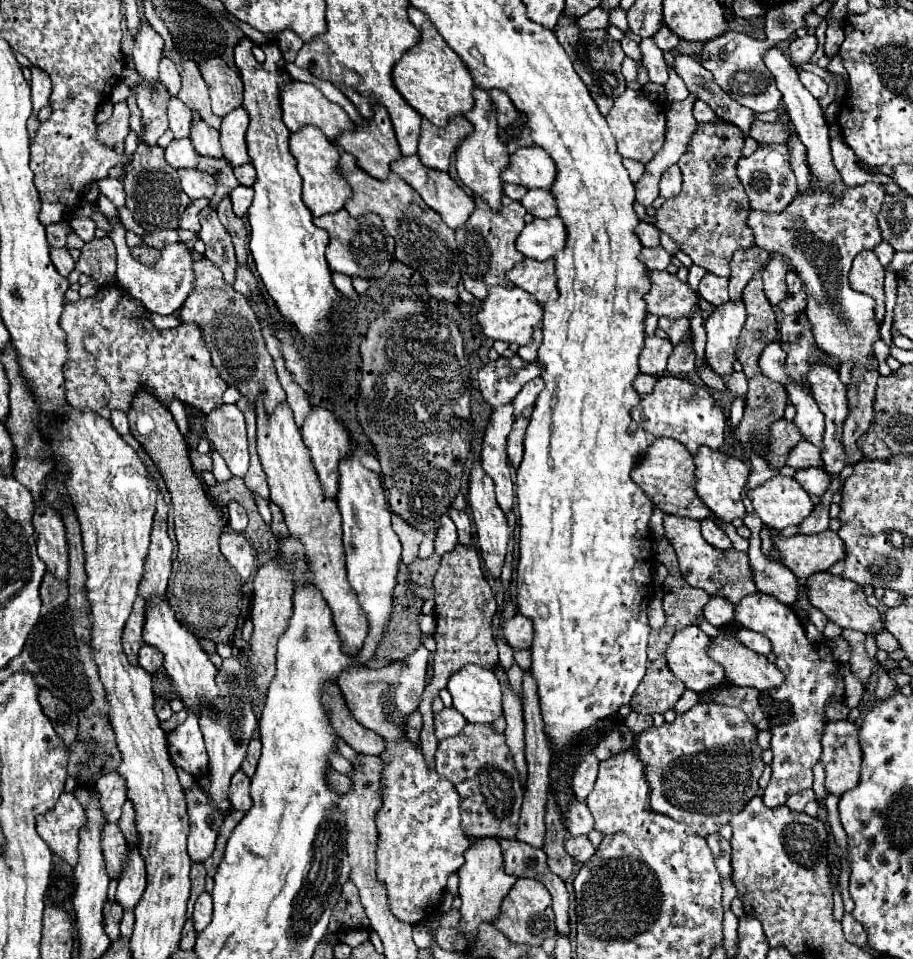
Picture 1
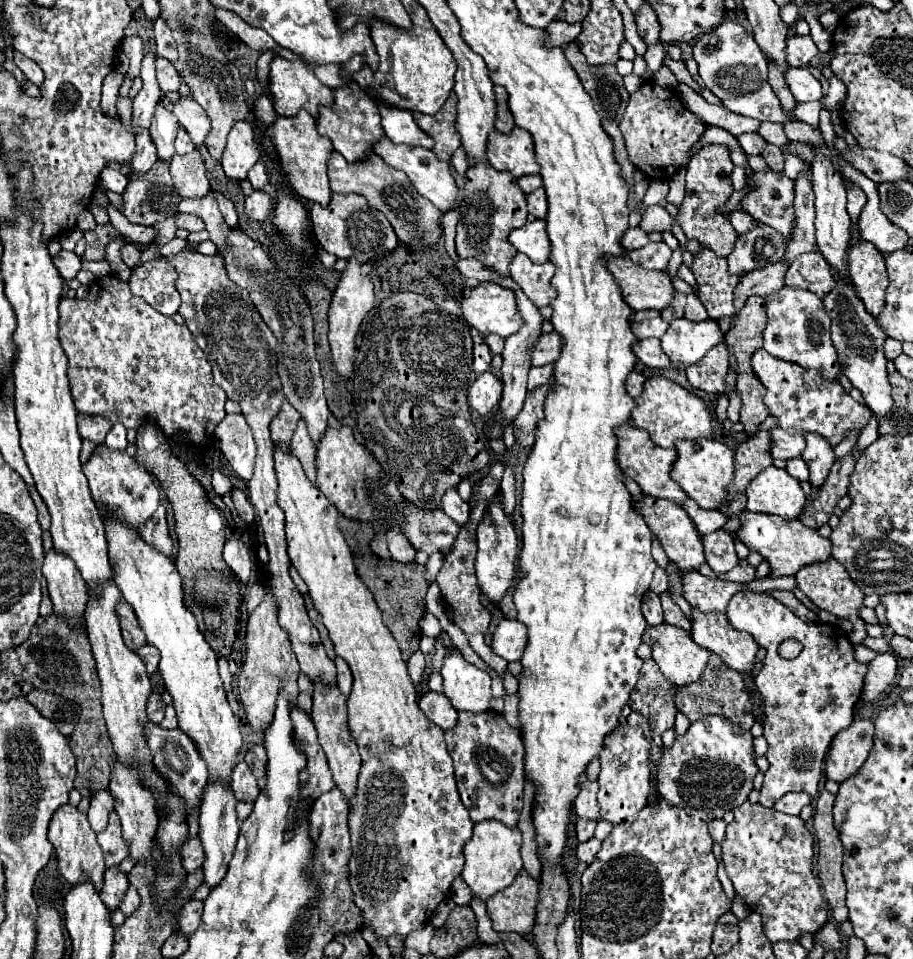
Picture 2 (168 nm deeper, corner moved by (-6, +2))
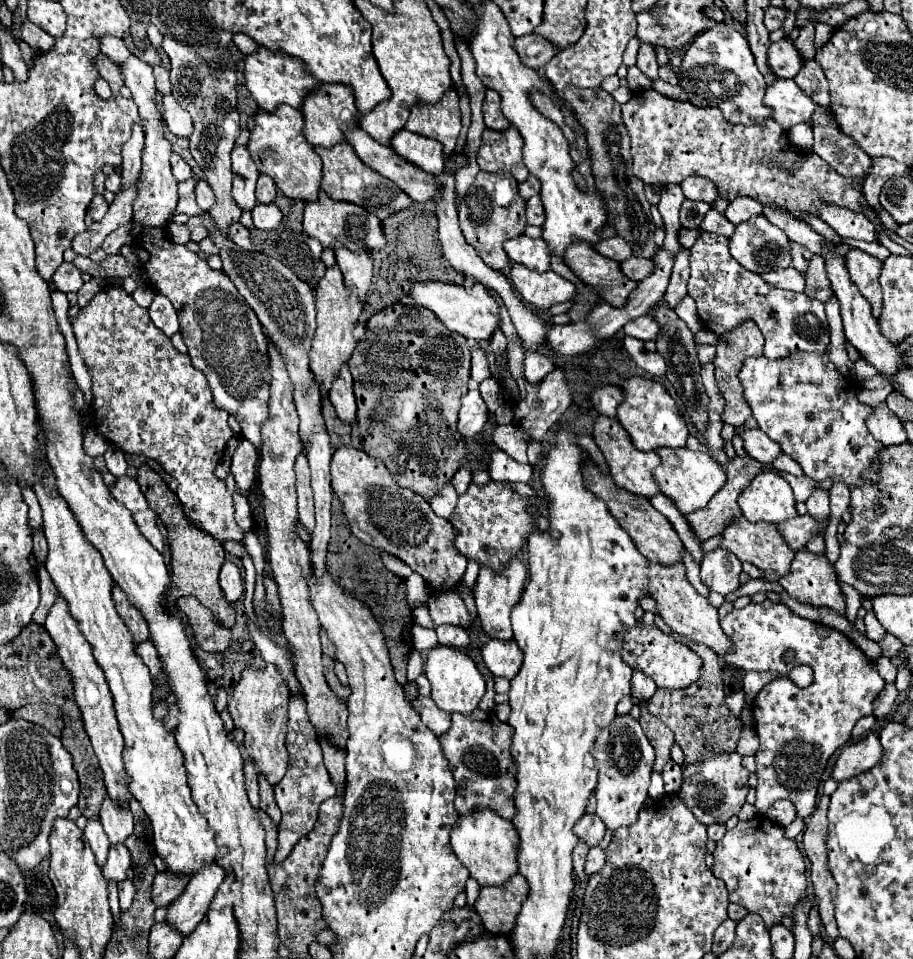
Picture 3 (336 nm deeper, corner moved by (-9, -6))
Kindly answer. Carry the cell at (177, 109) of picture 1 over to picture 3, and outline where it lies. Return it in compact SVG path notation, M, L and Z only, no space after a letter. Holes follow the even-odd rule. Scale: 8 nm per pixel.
M172 154L170 164L172 164L172 174L174 174L176 182L184 182L184 180L188 180L188 178L192 176L192 170L190 170L190 166L182 160L182 156Z

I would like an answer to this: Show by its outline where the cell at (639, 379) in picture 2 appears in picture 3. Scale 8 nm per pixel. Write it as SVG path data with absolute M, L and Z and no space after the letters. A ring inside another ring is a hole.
M602 386L590 394L590 404L598 414L616 418L616 408L622 402L622 390L616 386Z

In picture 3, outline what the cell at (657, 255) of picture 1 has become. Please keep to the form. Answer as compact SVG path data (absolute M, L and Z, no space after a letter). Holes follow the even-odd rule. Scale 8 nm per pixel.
M628 258L620 264L620 270L624 272L624 276L628 276L630 280L644 280L648 276L648 272L652 272L652 260L640 260L640 258Z

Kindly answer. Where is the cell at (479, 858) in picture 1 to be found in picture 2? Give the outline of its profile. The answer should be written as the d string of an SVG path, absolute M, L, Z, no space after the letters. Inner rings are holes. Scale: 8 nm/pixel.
M485 820L481 824L475 824L473 836L465 842L465 848L463 848L465 868L461 872L465 884L471 888L475 898L485 902L515 880L515 876L523 868L519 848L521 848L521 832L517 826L509 828L495 820Z

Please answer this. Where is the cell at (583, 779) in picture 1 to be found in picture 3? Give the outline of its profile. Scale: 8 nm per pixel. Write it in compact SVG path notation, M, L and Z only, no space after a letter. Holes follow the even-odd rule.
M584 814L584 816L580 818L580 822L576 822L576 826L574 826L574 834L576 834L582 842L586 842L588 848L598 846L600 840L604 838L604 832L606 832L604 822L602 822L596 814Z

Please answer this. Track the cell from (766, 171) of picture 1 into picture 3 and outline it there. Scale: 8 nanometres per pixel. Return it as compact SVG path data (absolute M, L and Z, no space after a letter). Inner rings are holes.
M792 244L792 266L794 266L798 272L806 274L810 258L812 258L812 252L810 252L810 250L806 250L806 248L800 246L800 244Z

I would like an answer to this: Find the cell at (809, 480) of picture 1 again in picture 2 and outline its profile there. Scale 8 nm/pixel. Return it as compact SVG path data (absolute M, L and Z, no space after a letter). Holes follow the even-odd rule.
M797 458L797 460L789 460L787 462L787 468L785 468L793 478L797 478L799 482L805 482L809 480L809 466L805 464L803 458Z

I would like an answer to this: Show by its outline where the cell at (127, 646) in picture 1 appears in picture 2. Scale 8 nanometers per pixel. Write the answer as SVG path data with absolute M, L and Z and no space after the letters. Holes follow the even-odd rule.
M125 600L119 604L119 620L121 620L121 632L123 632L123 640L127 644L127 648L131 650L139 650L141 646L147 644L145 634L137 622L135 610L131 604L127 604Z

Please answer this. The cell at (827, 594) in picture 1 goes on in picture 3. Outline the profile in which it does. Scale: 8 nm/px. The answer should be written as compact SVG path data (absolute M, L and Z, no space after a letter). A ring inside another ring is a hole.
M806 548L798 550L790 572L778 582L796 600L804 600L812 606L826 606L844 614L844 596L836 580L836 570L824 554L814 554Z

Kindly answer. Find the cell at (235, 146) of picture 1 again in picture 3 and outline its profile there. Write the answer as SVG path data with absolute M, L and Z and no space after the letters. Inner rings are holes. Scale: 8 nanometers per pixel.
M238 146L232 150L232 172L234 172L234 186L232 186L234 202L242 210L252 210L258 204L254 196L254 188L260 172L252 164L246 146Z

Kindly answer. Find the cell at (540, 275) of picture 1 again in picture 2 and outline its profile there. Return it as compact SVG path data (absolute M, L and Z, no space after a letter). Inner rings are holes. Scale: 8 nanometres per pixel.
M517 254L511 262L511 278L519 284L525 296L537 306L543 308L555 298L555 288L551 288L551 278L555 268L551 262L533 264L525 254Z

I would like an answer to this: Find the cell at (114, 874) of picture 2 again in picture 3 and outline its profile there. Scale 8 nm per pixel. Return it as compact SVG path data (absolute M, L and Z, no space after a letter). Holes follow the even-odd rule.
M124 844L110 846L108 860L102 868L102 874L108 882L120 882L126 880L126 870L130 868L130 852Z

